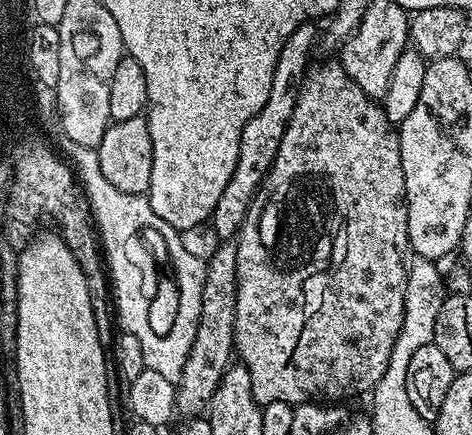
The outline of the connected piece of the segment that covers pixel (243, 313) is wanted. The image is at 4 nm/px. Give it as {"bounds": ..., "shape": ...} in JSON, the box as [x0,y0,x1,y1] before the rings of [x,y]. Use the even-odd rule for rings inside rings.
{"bounds":[234,63,411,406],"shape":[[[341,63],[318,64],[301,77],[298,85],[298,97],[292,110],[292,118],[288,122],[288,130],[284,130],[284,138],[280,142],[280,150],[276,150],[276,158],[270,167],[270,173],[262,181],[258,193],[250,204],[246,221],[242,224],[236,237],[236,320],[234,322],[234,351],[237,359],[248,370],[248,378],[252,378],[252,394],[258,405],[263,406],[270,402],[286,402],[297,406],[300,404],[321,404],[323,402],[346,402],[349,396],[358,396],[361,392],[369,393],[380,382],[384,370],[388,370],[388,358],[392,358],[392,346],[396,346],[396,338],[400,334],[400,326],[404,322],[404,290],[408,286],[408,253],[411,251],[410,235],[408,234],[408,206],[406,205],[406,183],[404,182],[404,166],[400,162],[400,142],[395,125],[390,124],[385,117],[385,110],[379,101],[373,100],[348,74],[342,69]]]}

